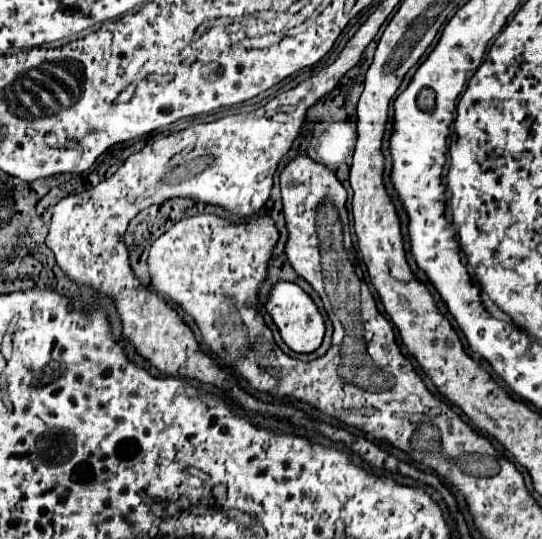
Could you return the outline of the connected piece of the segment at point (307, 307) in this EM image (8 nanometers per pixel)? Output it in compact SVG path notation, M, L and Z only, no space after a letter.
M277 282L271 288L271 294L265 302L267 314L273 318L275 326L279 328L279 334L283 342L295 350L295 352L315 352L321 346L323 334L325 334L325 324L323 318L315 306L315 302L305 294L297 284L293 282Z

